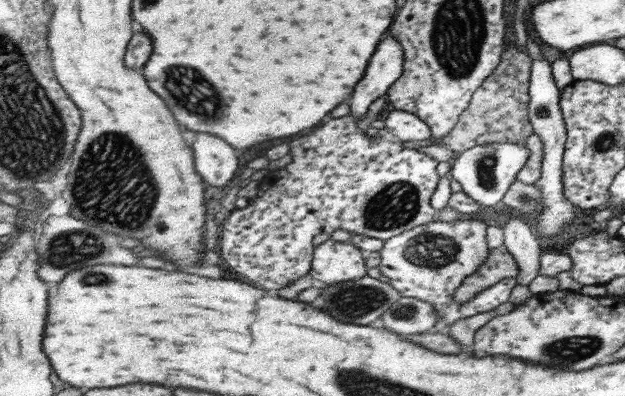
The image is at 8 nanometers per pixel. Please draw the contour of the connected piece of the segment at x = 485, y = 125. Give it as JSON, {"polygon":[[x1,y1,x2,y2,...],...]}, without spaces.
{"polygon":[[507,46,503,52,502,63,474,93,470,107,462,113,458,124,440,142,453,151,464,152,483,144,526,142,535,134,530,120,530,81,533,59,527,52,519,51,517,46]]}

